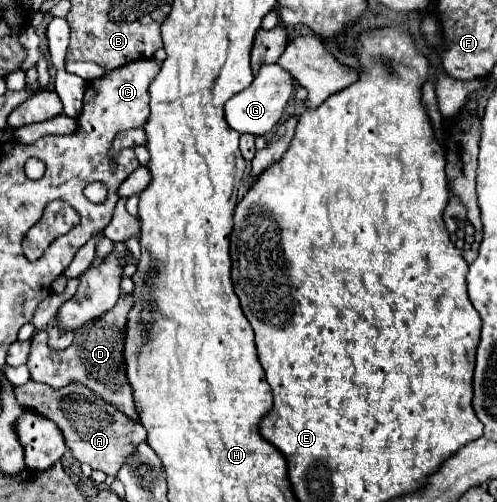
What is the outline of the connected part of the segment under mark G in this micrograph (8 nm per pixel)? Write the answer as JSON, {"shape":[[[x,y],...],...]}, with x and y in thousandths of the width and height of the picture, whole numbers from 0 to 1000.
{"shape":[[[531,127],[519,143],[519,151],[507,159],[507,167],[487,179],[479,191],[463,195],[455,203],[455,243],[463,255],[471,255],[483,267],[515,267],[527,271],[551,255],[551,247],[563,239],[575,203],[584,199],[592,179],[592,155],[584,143],[563,135],[559,127]]]}

